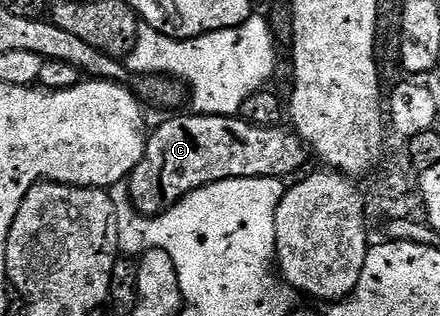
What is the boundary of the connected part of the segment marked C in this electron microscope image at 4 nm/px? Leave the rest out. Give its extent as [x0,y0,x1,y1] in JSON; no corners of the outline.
[129,114,309,216]

